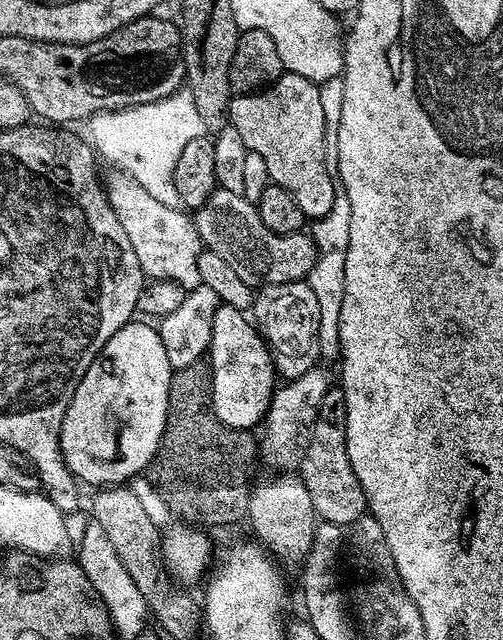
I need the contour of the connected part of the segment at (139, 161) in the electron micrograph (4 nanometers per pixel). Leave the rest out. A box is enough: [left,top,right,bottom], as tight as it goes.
[86,90,206,194]

